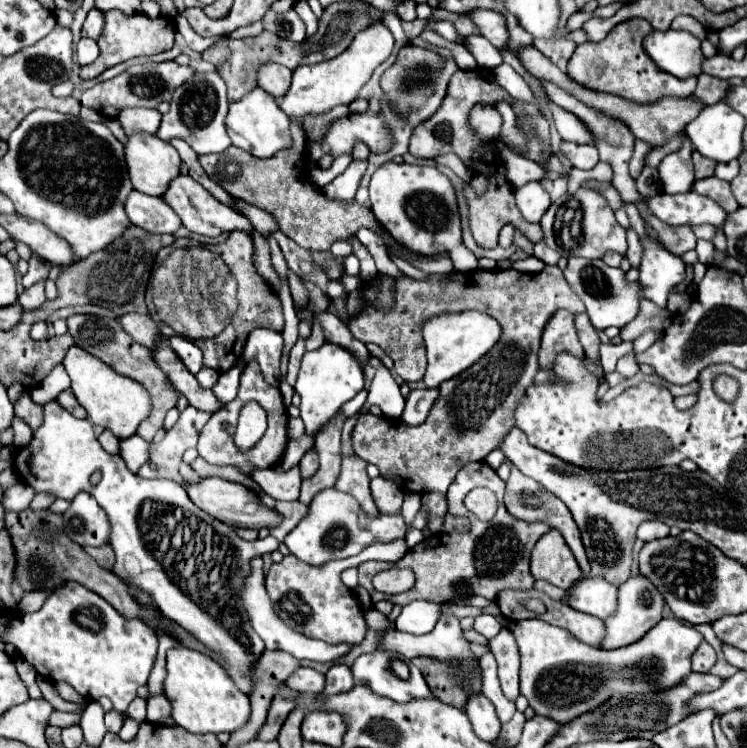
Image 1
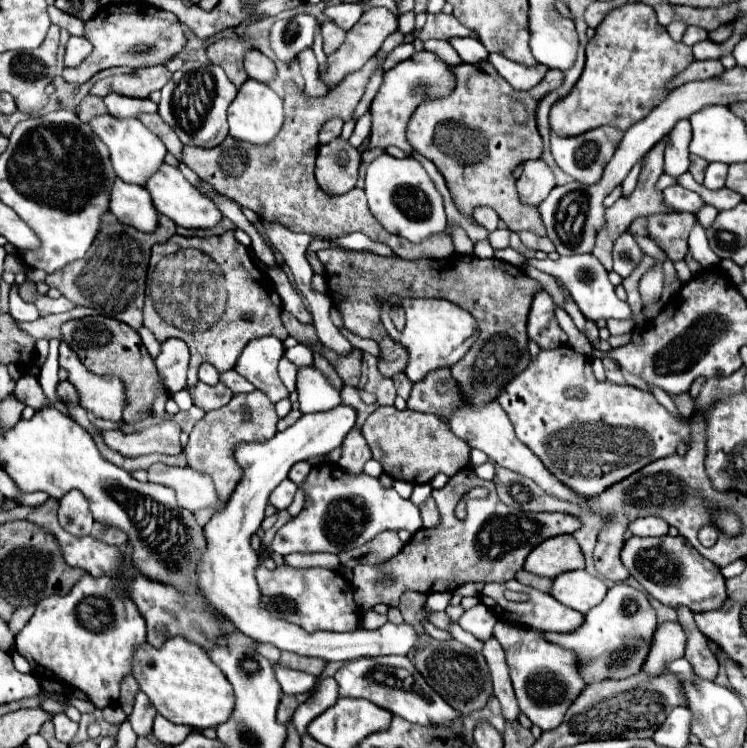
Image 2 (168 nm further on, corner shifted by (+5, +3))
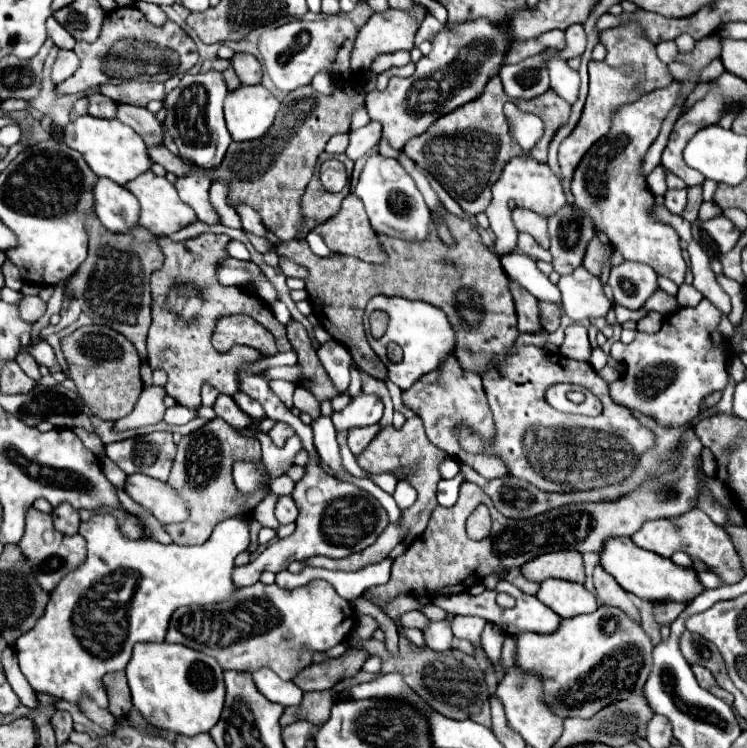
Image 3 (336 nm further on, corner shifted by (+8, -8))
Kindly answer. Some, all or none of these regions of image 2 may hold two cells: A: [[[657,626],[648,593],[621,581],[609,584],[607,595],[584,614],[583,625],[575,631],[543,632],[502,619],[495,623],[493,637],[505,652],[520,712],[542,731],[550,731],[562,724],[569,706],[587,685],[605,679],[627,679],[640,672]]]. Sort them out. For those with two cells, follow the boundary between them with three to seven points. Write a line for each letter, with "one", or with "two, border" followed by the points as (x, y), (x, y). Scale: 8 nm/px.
A: two, border (543, 632), (543, 636), (546, 639), (575, 653), (579, 674), (587, 684)

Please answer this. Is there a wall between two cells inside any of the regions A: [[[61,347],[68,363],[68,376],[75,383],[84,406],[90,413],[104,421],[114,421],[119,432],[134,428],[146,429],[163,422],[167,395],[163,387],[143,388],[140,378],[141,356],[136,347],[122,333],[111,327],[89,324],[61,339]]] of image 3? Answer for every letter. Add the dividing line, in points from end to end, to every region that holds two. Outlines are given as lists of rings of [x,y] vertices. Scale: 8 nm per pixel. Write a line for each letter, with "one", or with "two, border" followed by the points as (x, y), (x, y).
A: two, border (143, 388), (133, 408), (114, 422)

